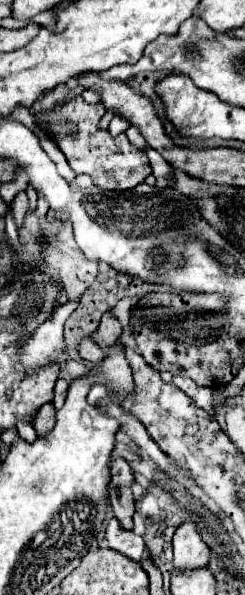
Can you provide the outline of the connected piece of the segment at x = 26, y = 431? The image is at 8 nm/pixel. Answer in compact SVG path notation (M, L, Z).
M18 422L16 430L18 430L18 436L22 440L26 440L26 442L34 442L38 438L38 434L36 434L36 430L34 430L34 426L30 422Z

